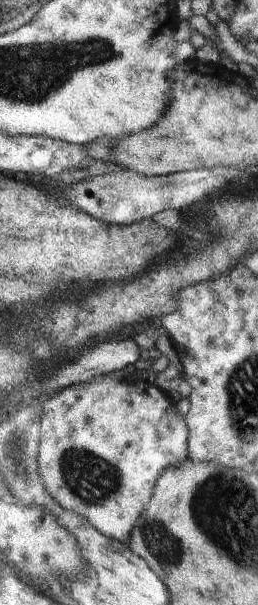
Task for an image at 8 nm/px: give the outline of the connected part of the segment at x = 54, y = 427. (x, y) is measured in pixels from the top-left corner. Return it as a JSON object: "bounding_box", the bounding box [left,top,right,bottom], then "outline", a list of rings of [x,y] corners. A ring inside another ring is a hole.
{"bounding_box":[38,377,188,544],"outline":[[[105,377],[101,380],[89,381],[85,386],[69,386],[55,396],[51,396],[43,404],[41,414],[41,438],[38,446],[38,471],[44,487],[48,493],[63,507],[72,510],[84,519],[87,519],[91,526],[94,526],[105,536],[116,538],[122,543],[128,544],[131,529],[135,521],[144,511],[148,500],[151,498],[156,480],[166,466],[179,464],[188,457],[188,426],[185,417],[165,395],[153,383],[148,381],[132,381],[130,379],[116,379]]]}

